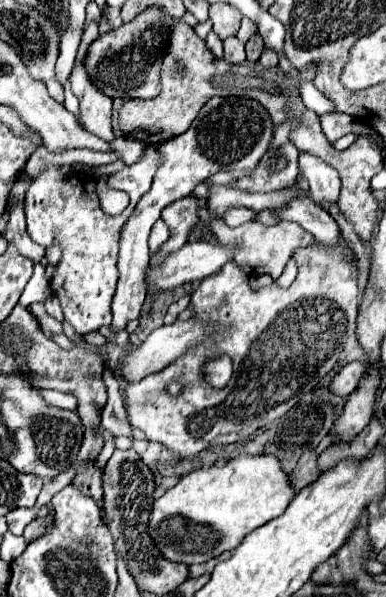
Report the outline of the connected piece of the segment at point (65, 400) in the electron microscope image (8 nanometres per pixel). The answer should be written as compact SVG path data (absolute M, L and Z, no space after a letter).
M38 389L38 392L50 406L65 410L76 410L76 396L72 396L72 394L47 389Z

